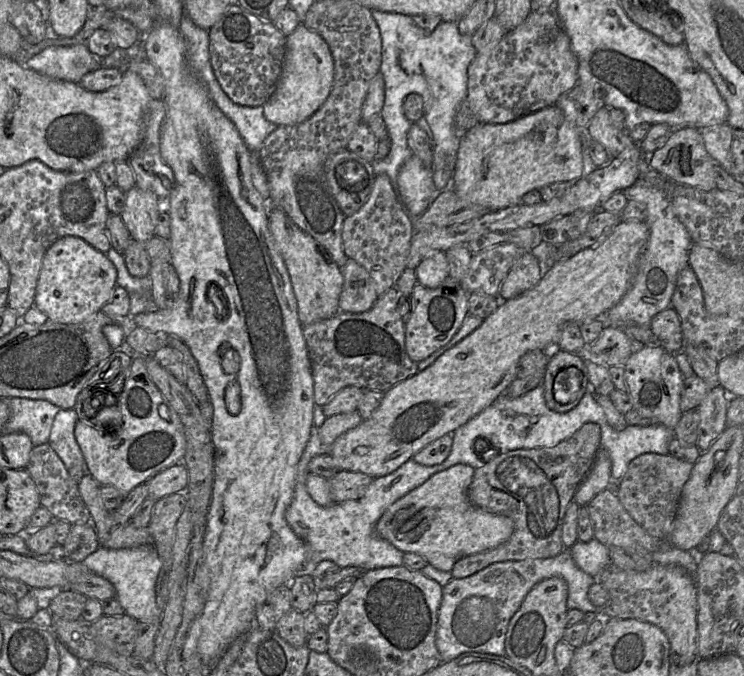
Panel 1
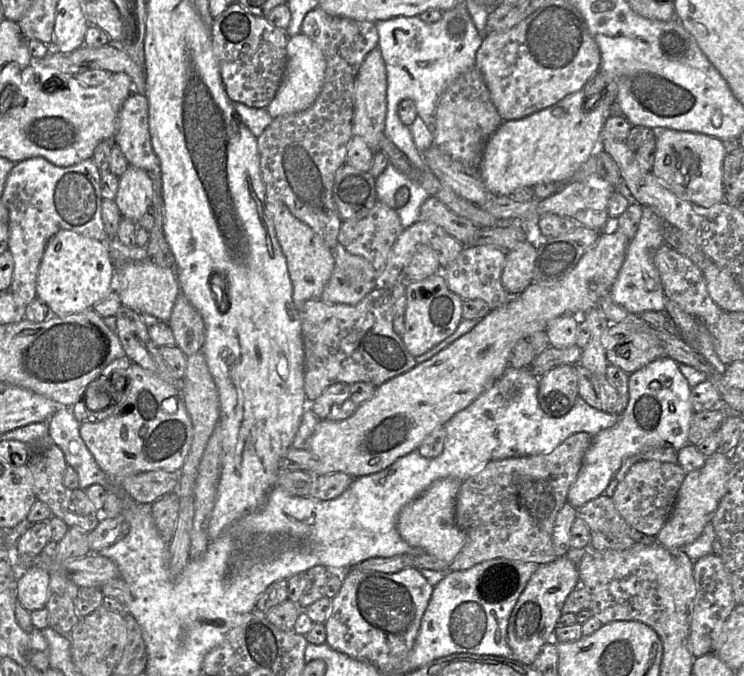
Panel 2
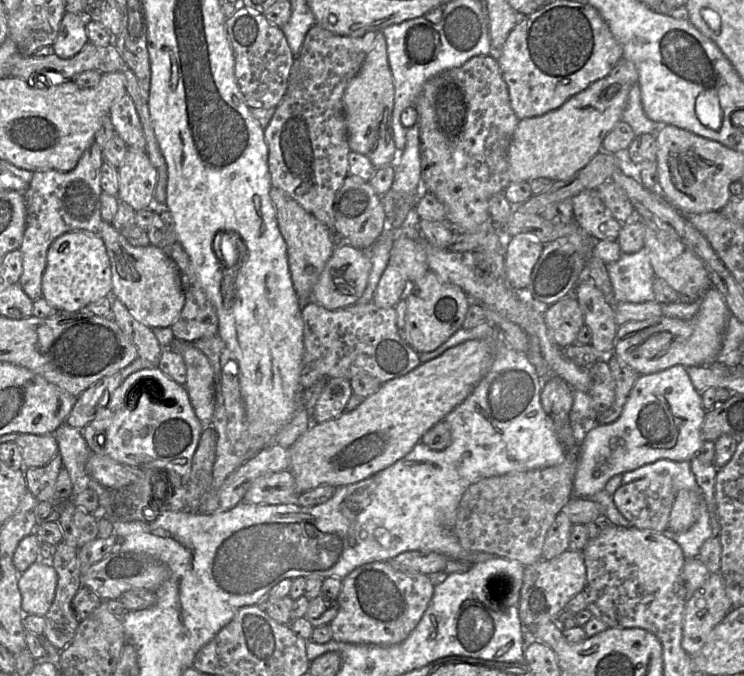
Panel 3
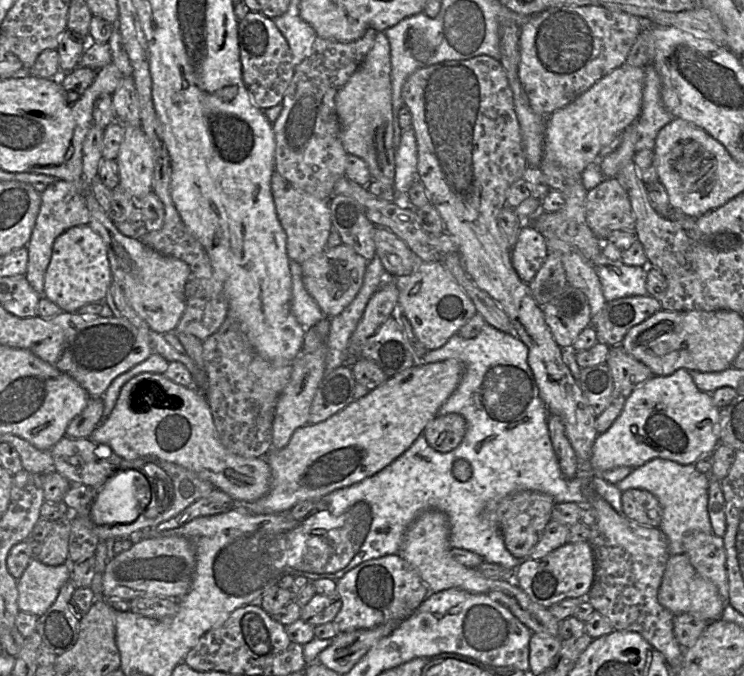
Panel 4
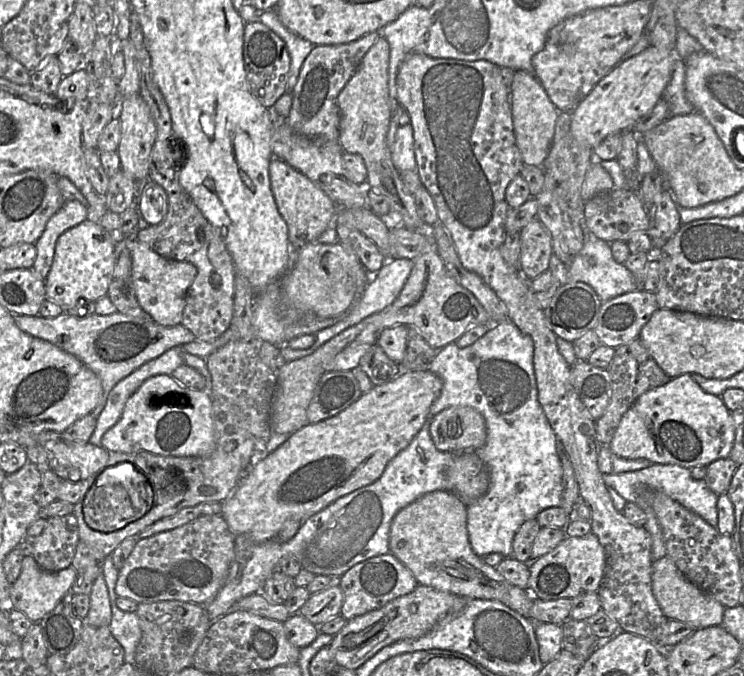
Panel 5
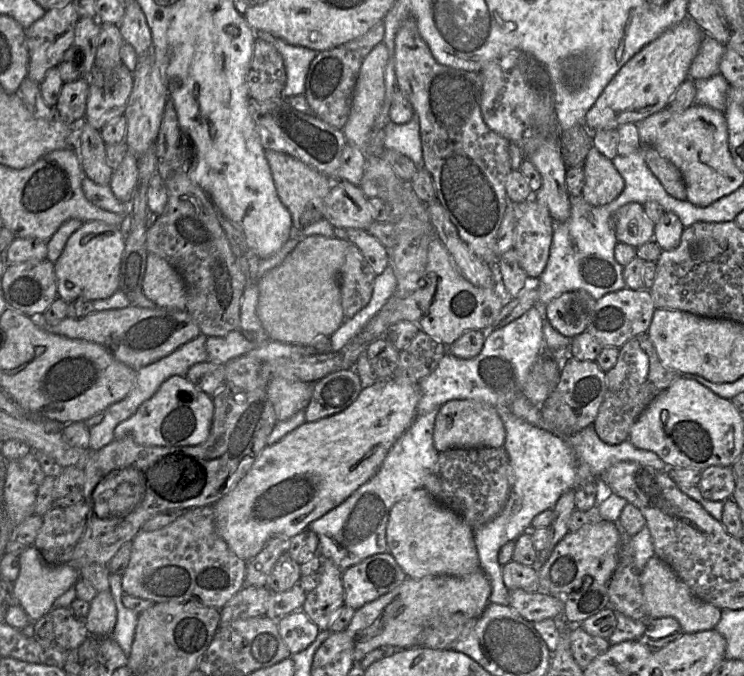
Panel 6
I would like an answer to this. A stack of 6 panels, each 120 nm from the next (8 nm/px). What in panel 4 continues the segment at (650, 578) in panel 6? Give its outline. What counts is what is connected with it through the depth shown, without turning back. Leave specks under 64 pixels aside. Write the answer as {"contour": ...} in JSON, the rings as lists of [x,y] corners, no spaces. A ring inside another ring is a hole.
{"contour":[[[687,554],[670,555],[658,590],[658,601],[674,615],[690,613],[708,622],[721,619],[727,603],[716,586],[697,573]]]}

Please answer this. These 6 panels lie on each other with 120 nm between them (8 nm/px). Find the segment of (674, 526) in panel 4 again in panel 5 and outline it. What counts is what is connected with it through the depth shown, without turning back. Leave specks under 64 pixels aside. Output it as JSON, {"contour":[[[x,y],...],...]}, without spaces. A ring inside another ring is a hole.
{"contour":[[[653,463],[649,467],[638,471],[619,474],[603,474],[603,480],[607,487],[615,489],[627,502],[635,502],[646,512],[647,521],[644,528],[651,536],[651,554],[653,562],[665,557],[667,555],[667,550],[662,528],[651,505],[651,494],[647,492],[648,490],[657,490],[668,495],[687,509],[701,516],[713,527],[718,527],[718,495],[708,487],[704,479],[694,479],[691,469],[689,468],[674,464]]]}

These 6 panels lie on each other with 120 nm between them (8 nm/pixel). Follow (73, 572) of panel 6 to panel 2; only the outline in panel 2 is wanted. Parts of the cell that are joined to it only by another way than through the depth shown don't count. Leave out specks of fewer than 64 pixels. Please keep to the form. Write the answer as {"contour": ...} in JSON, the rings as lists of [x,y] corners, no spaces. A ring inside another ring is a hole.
{"contour":[[[25,567],[17,578],[18,602],[30,613],[46,608],[50,574],[42,567]]]}

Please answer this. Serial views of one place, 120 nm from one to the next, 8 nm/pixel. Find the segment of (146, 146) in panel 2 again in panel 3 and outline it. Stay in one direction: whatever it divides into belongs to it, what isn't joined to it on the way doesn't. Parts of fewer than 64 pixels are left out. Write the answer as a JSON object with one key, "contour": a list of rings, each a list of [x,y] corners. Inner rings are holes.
{"contour":[[[125,93],[110,107],[109,117],[118,134],[128,148],[145,150],[146,140],[135,105]]]}

